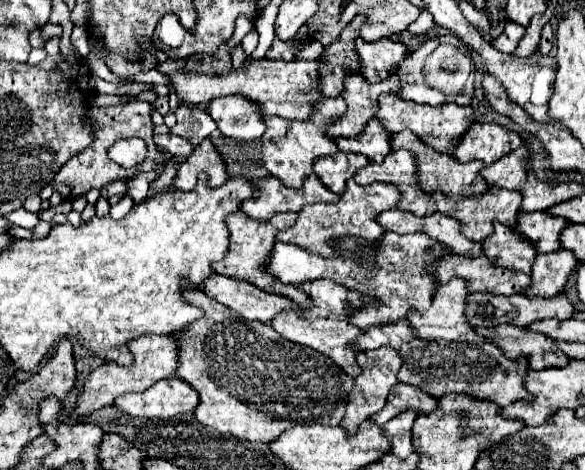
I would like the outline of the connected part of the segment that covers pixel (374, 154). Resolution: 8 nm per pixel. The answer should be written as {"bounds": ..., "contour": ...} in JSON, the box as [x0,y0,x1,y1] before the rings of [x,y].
{"bounds":[337,118,391,164],"contour":[[[373,118],[367,124],[367,130],[359,134],[359,138],[337,138],[339,148],[343,152],[357,152],[367,156],[371,162],[381,164],[385,154],[391,152],[391,134],[381,124],[379,118]]]}

